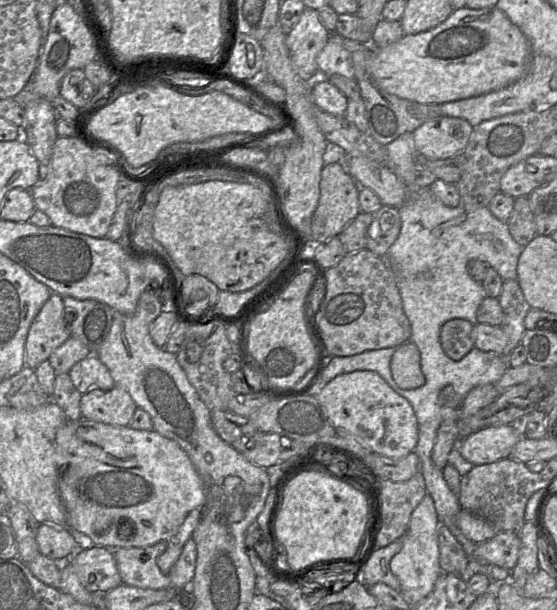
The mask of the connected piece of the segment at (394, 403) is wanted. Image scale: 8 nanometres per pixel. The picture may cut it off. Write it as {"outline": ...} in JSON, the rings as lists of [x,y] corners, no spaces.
{"outline":[[[357,370],[340,374],[313,395],[332,425],[351,433],[371,451],[392,459],[400,459],[414,451],[418,441],[414,410],[378,373]]]}

